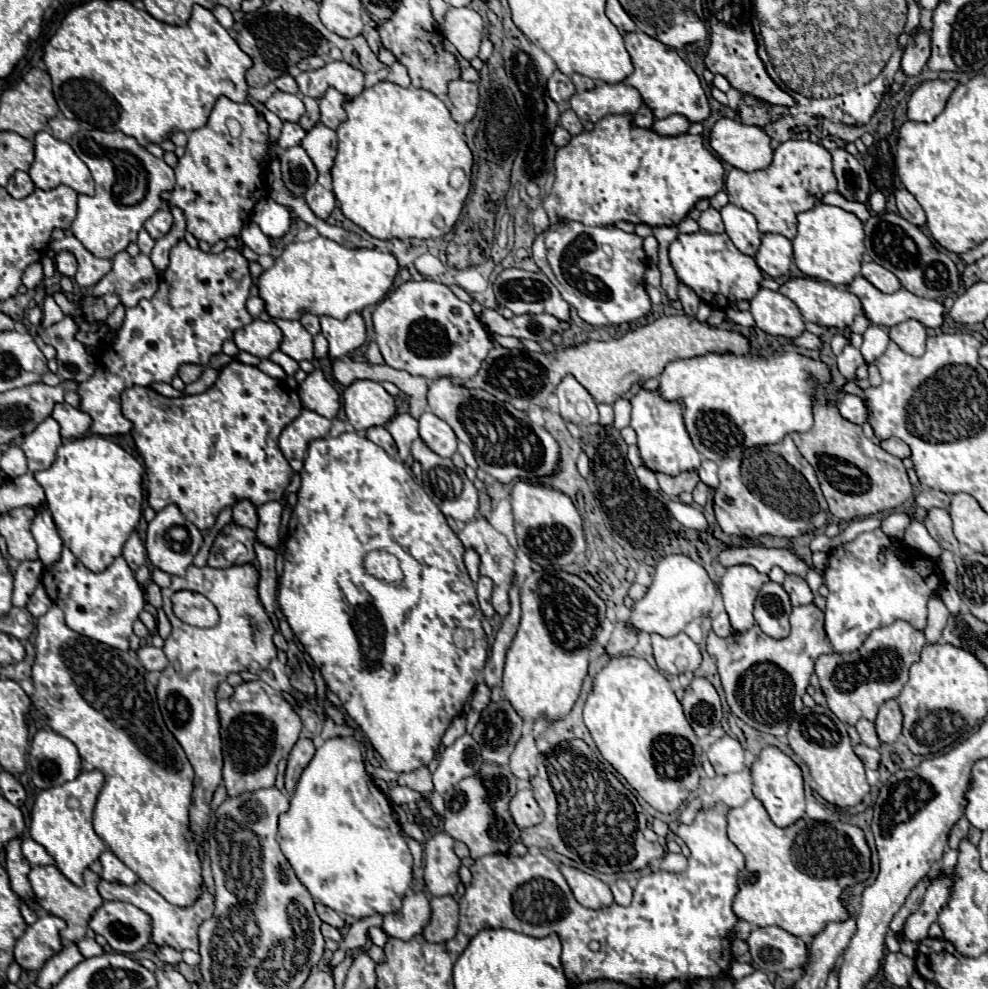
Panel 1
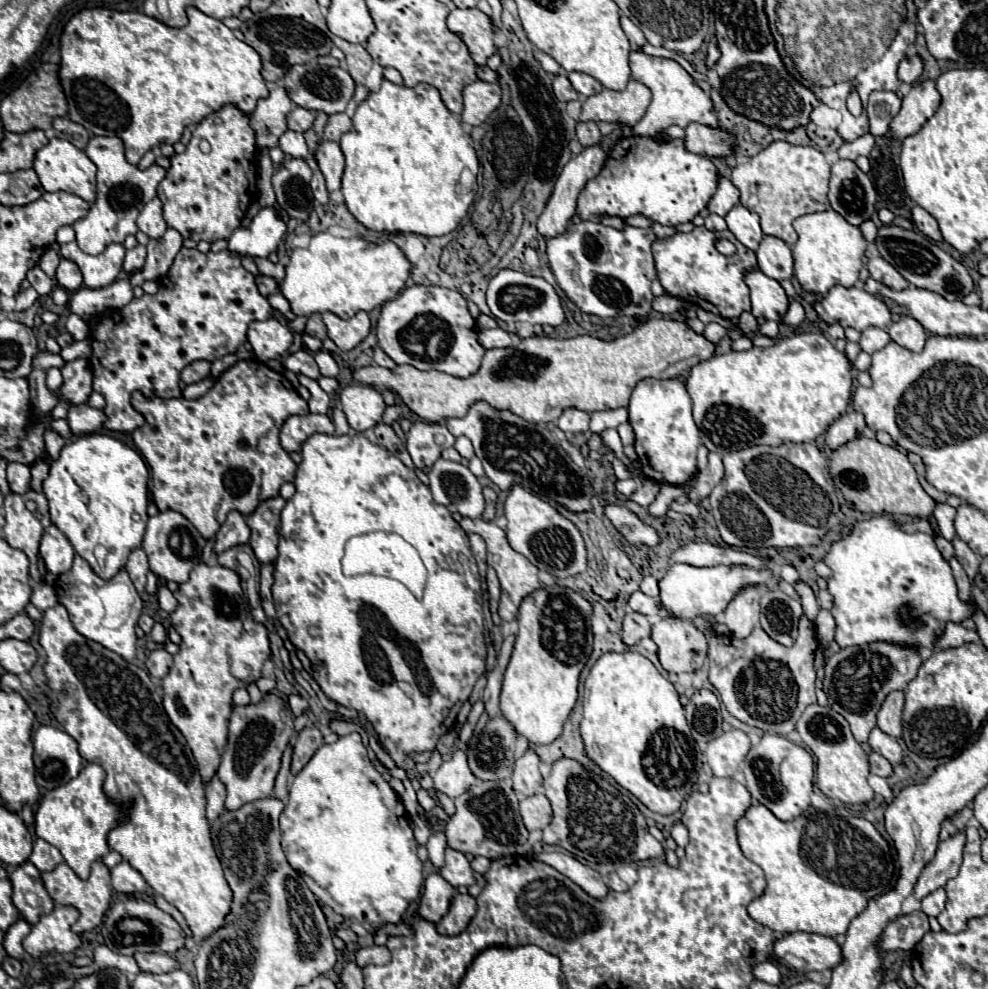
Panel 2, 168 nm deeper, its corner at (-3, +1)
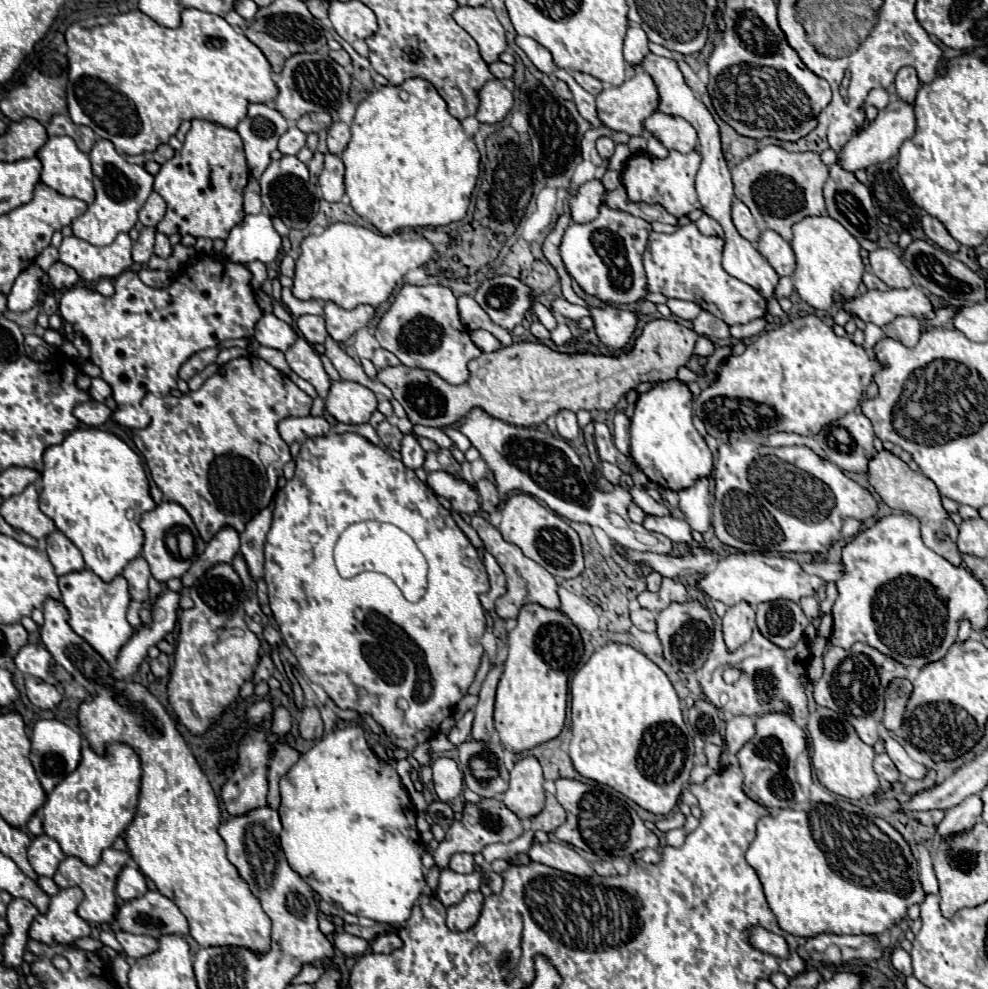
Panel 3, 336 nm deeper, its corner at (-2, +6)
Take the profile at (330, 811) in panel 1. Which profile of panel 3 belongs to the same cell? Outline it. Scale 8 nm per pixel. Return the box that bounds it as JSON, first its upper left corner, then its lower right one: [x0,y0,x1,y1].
[280,726,426,924]

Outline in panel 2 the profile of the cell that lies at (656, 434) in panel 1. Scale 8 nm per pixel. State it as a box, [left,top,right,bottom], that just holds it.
[629,379,699,486]

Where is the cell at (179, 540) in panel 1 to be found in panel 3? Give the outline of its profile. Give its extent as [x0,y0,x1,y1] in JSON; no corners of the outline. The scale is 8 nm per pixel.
[140,502,200,582]

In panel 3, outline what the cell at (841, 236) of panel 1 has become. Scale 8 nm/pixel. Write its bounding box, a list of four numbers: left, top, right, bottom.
[790,216,864,310]

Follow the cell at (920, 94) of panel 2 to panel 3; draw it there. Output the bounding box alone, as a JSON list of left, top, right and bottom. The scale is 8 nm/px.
[838,98,916,172]

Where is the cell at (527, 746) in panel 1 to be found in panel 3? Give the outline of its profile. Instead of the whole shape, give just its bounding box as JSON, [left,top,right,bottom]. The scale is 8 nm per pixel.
[504,756,544,820]

